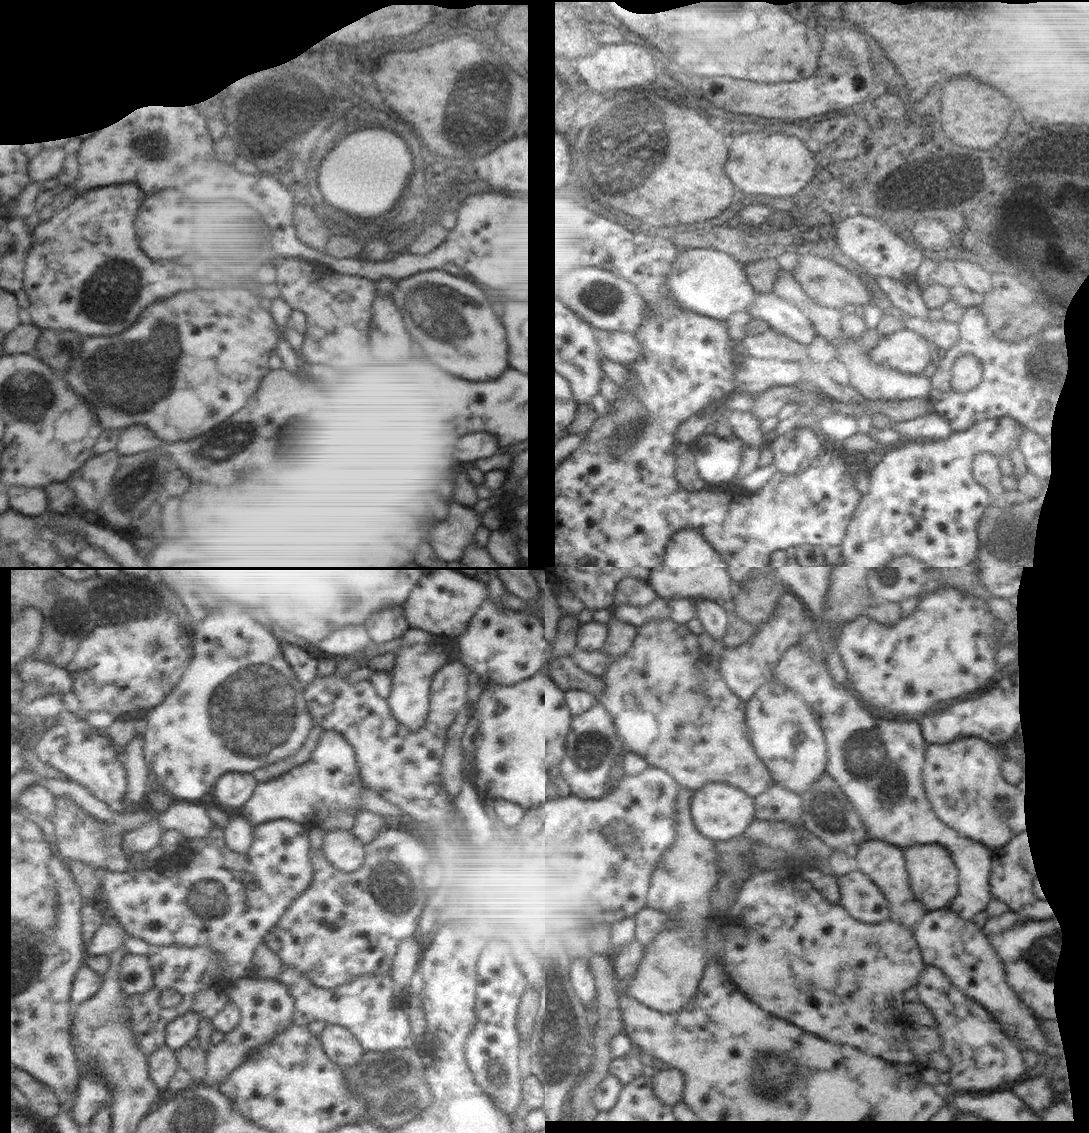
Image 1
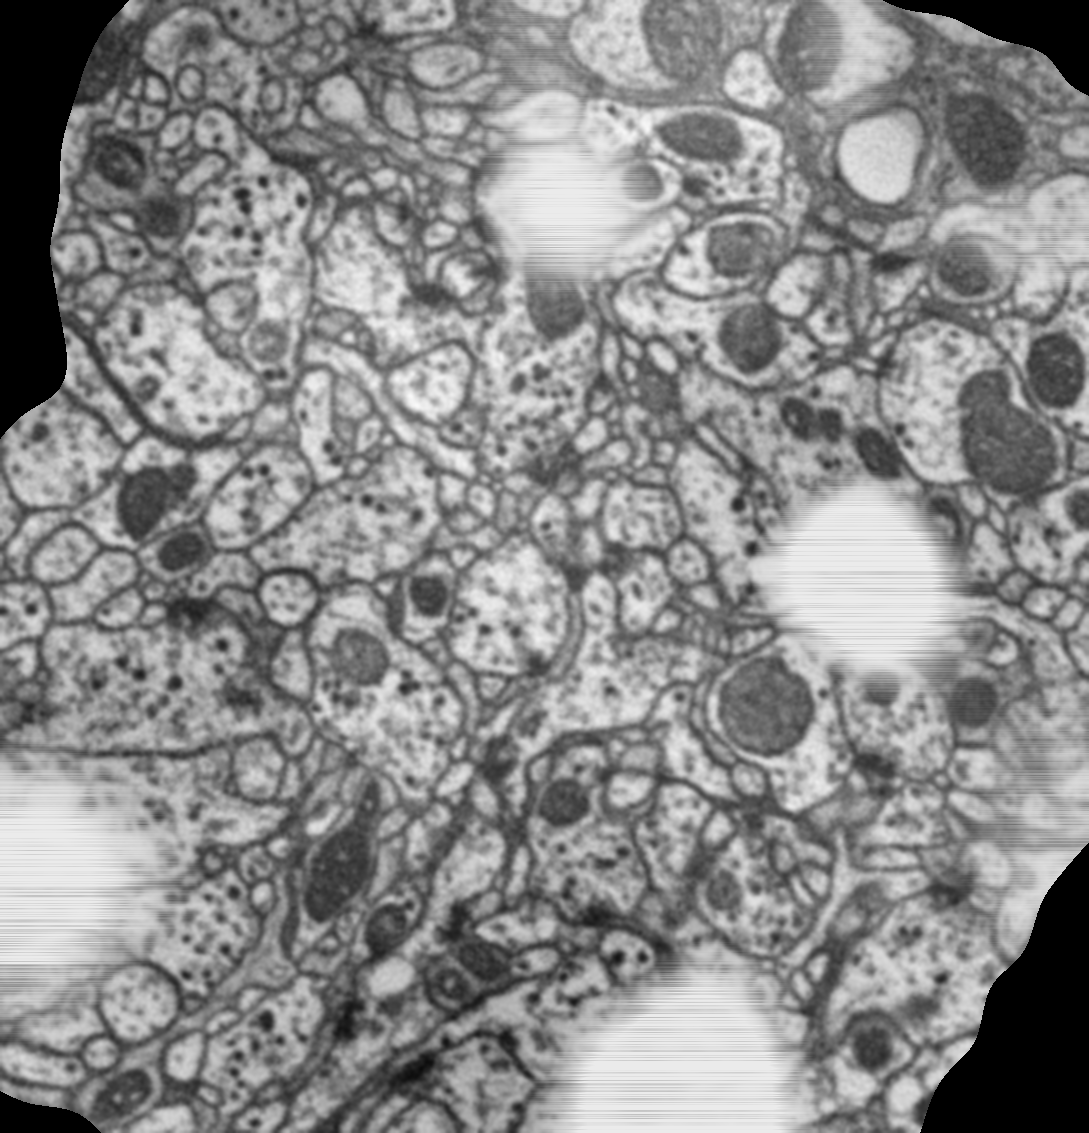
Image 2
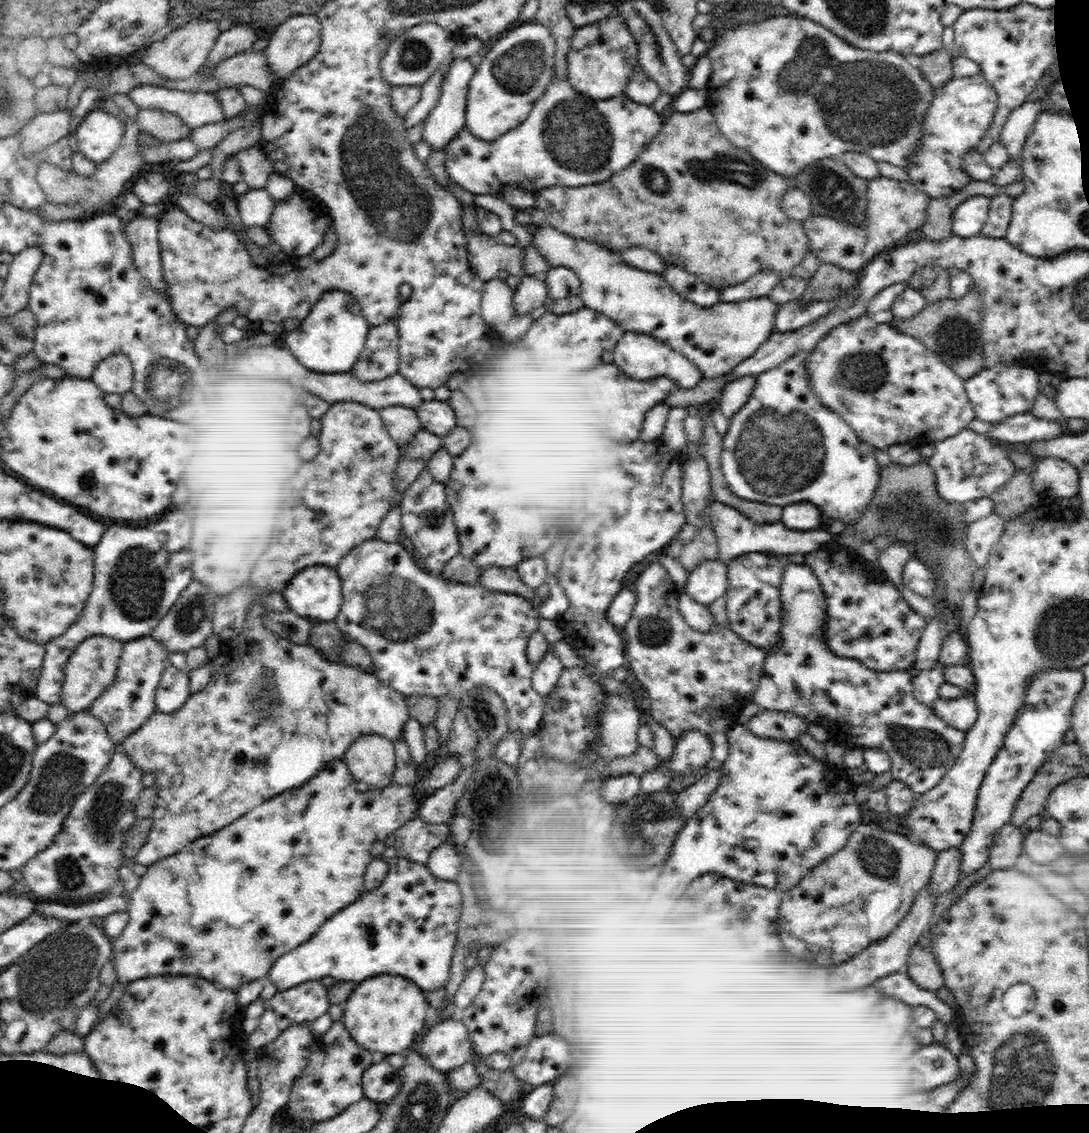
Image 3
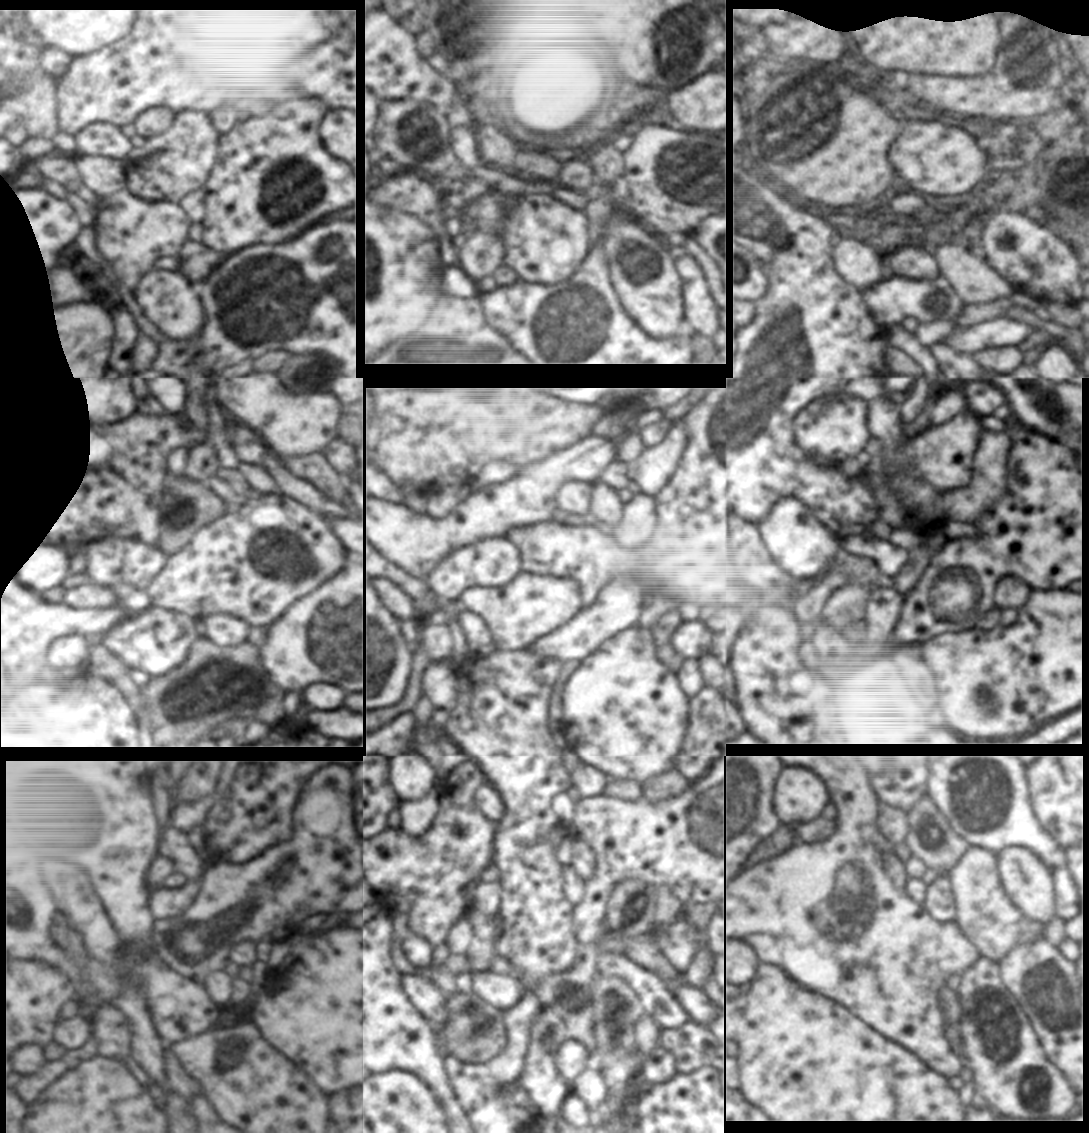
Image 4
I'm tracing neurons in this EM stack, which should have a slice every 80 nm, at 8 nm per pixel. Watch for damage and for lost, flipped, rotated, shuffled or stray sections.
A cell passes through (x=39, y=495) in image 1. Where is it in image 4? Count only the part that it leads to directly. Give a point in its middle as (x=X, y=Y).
(x=165, y=385)

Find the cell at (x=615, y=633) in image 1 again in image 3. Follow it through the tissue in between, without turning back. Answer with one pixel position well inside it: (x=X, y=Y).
(x=403, y=423)

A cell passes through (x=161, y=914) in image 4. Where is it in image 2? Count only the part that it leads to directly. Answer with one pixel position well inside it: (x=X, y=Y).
(x=792, y=1027)

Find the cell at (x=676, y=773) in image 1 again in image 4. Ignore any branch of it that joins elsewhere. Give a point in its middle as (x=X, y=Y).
(x=888, y=968)

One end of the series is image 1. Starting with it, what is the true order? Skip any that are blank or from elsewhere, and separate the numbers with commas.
1, 2, 3, 4

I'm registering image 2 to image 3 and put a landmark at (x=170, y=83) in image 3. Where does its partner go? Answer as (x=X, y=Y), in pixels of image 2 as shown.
(x=422, y=86)

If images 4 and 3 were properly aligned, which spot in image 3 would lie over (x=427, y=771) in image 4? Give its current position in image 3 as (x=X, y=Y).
(x=694, y=576)

